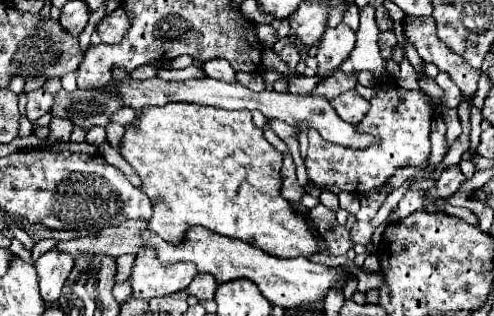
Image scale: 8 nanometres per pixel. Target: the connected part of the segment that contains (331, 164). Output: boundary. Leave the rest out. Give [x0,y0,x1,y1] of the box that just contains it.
[306,84,434,194]

